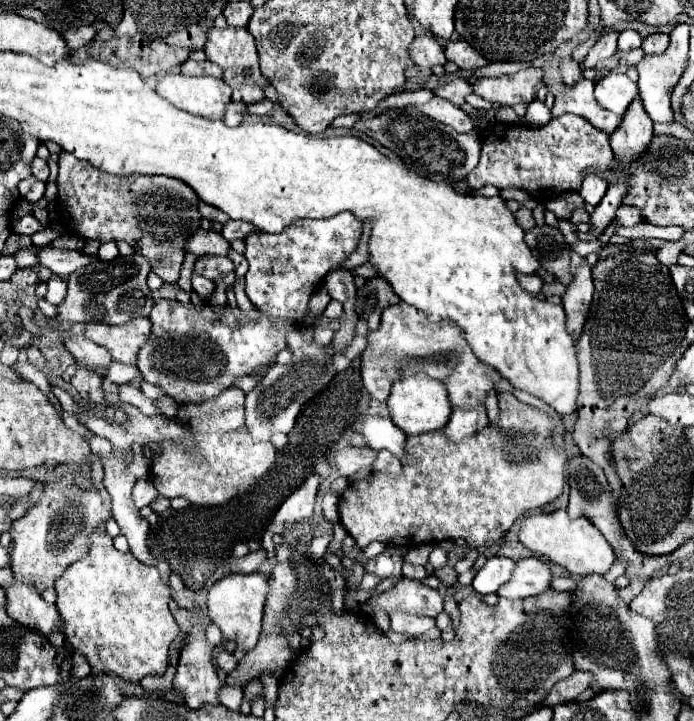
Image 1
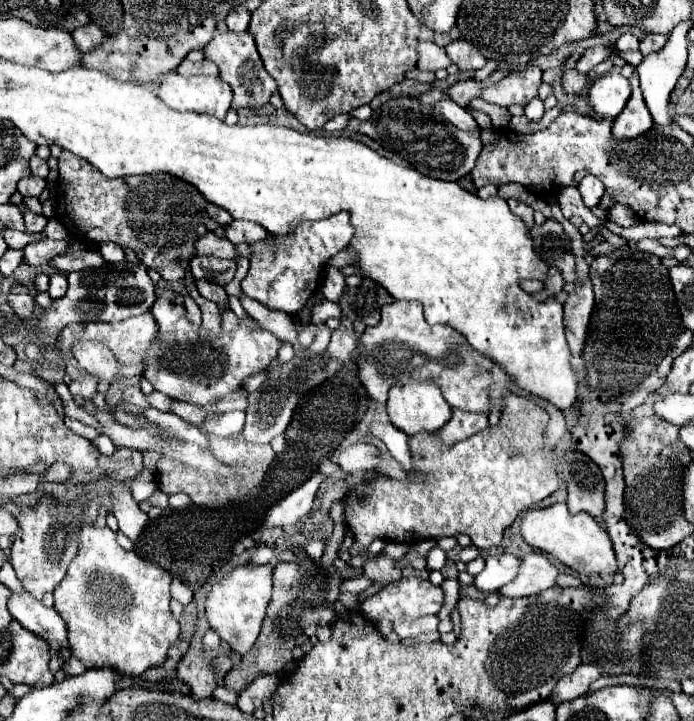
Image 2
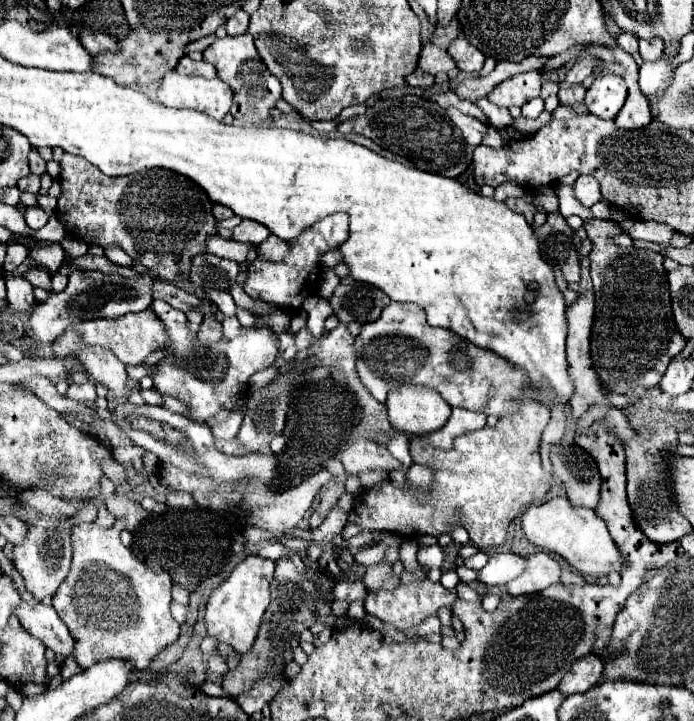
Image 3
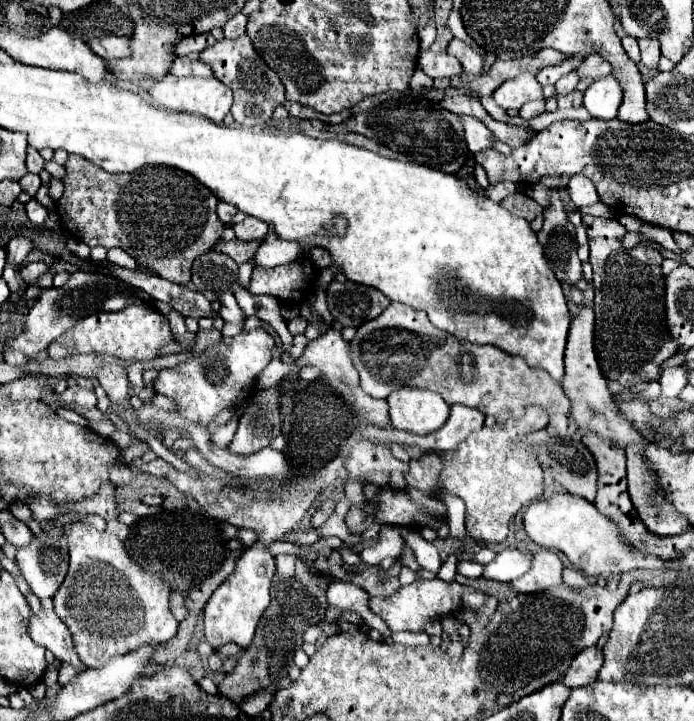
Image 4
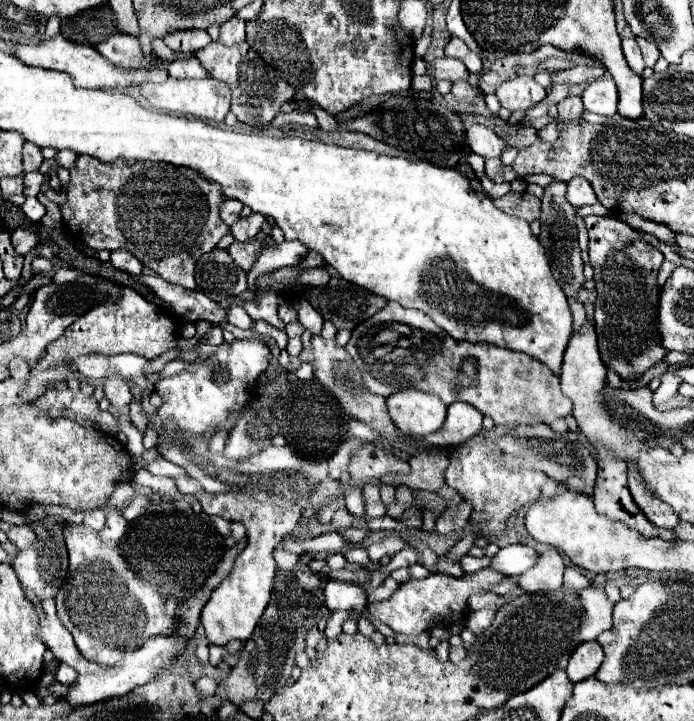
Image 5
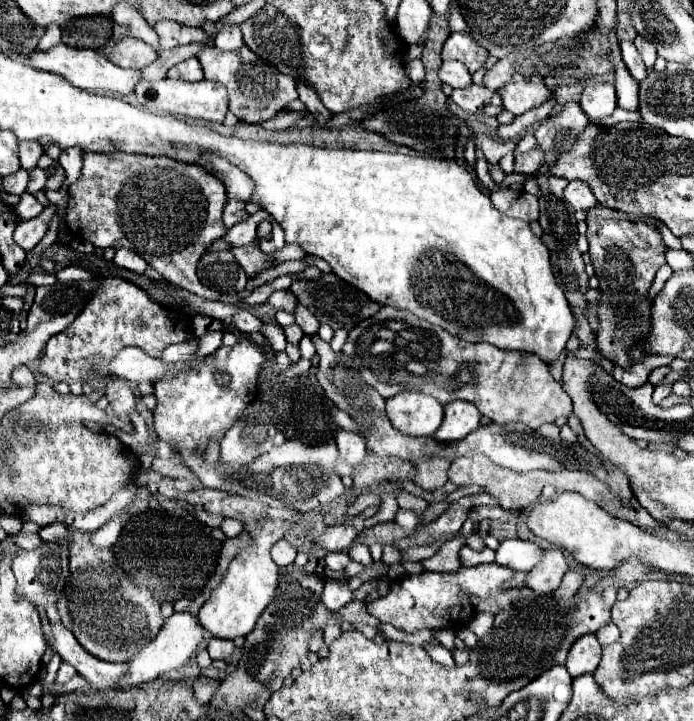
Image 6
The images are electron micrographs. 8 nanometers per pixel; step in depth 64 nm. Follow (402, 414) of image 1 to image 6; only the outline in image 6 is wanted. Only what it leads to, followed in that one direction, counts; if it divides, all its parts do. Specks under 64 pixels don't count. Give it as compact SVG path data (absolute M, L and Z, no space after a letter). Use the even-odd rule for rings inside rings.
M400 392L386 400L386 414L392 426L406 436L432 436L444 418L438 400L422 392Z

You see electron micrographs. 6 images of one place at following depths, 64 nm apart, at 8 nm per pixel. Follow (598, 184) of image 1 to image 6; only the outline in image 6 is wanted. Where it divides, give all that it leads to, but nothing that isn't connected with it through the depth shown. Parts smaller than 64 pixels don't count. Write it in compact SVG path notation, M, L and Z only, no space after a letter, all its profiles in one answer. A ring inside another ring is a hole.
M582 180L568 182L568 186L564 188L564 198L570 202L570 206L574 210L588 210L588 208L598 204L598 200L594 198L590 186L586 182L582 182Z

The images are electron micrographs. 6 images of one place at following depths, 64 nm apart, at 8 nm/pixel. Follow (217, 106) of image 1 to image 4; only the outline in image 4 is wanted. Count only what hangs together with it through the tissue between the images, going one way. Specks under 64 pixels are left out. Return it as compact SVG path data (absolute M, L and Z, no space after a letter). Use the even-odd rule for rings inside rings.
M166 74L160 82L156 82L148 88L148 94L150 94L152 102L164 110L198 114L198 116L204 116L218 124L224 120L224 116L230 112L230 106L232 106L230 88L226 84L222 84L218 78L176 78L172 74Z

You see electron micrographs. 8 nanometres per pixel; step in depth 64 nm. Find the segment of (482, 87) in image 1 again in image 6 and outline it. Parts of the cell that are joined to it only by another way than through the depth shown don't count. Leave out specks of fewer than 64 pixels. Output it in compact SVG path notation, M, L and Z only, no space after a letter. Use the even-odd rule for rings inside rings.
M510 82L506 86L502 86L500 90L504 108L508 112L512 112L514 116L520 116L540 104L544 104L546 100L550 100L554 96L554 92L550 88L546 88L542 82Z

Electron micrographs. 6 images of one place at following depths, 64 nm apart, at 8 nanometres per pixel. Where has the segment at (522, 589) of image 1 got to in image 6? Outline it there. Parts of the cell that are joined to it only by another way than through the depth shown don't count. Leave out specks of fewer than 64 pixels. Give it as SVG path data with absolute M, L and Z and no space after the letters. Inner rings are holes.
M550 548L546 550L546 556L542 558L542 562L528 574L526 586L538 594L550 594L560 586L566 570L568 570L568 564L562 550Z

